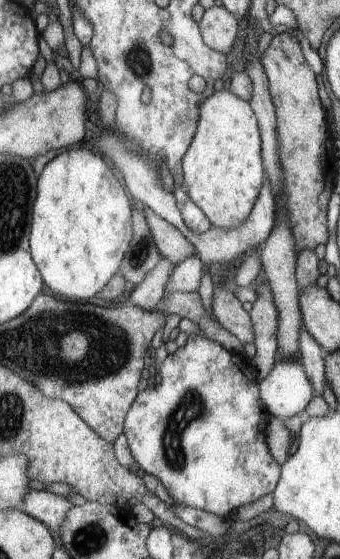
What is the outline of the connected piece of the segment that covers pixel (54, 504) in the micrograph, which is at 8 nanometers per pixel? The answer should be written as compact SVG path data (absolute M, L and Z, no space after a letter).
M32 491L25 495L23 502L16 510L38 519L50 530L59 530L68 509L73 505L65 496L56 495L49 491Z

